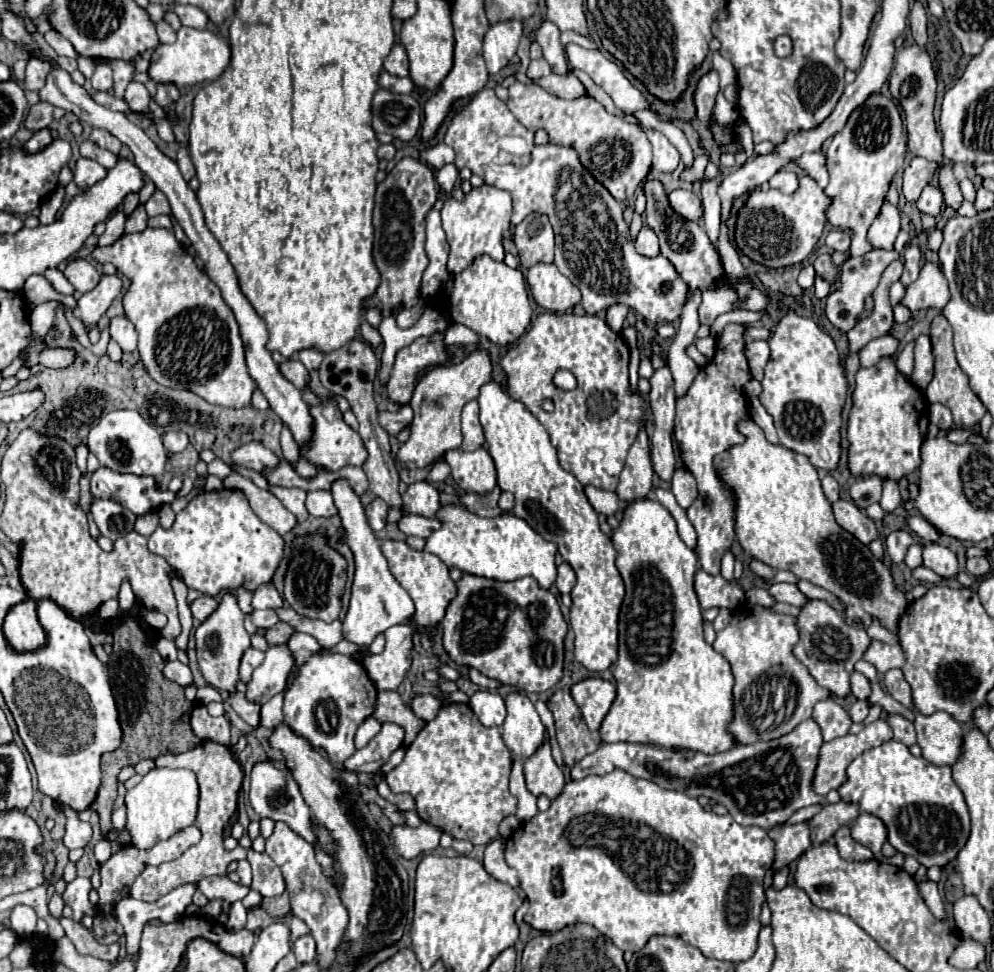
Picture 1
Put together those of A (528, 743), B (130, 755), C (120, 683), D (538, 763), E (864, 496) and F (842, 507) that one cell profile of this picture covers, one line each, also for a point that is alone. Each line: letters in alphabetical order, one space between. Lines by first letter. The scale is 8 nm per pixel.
A
B C
D
E
F

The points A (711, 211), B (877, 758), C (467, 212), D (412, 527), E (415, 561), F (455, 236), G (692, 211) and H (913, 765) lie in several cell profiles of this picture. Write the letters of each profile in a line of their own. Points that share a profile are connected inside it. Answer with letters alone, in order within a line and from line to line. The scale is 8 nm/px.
A
B H
C F
D
E
G

